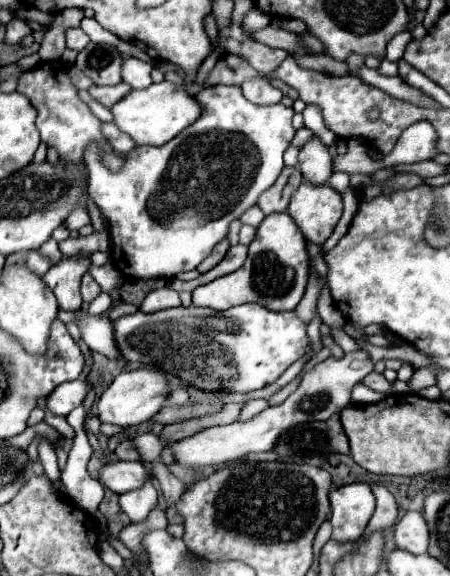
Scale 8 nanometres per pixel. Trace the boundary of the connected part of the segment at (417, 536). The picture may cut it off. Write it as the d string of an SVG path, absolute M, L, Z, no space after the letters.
M407 512L395 524L395 542L401 550L407 550L411 554L427 552L429 532L425 518L419 512Z

